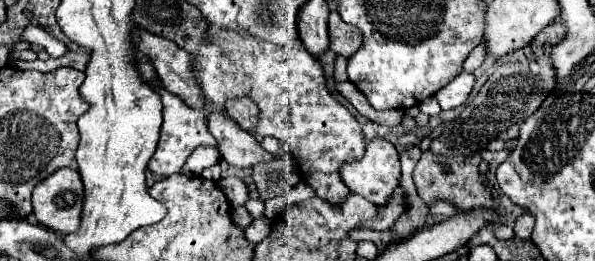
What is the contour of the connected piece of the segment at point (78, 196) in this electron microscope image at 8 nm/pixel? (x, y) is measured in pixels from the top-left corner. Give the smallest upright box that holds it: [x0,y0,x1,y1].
[32,167,84,233]

